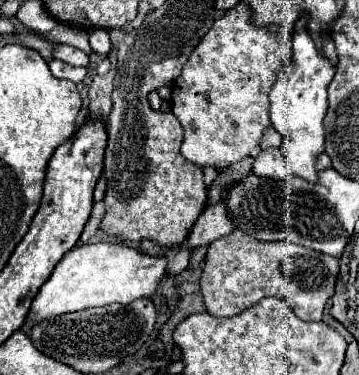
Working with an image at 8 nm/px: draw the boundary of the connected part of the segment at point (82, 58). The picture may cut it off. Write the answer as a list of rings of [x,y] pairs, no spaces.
[[[60,45],[56,51],[54,51],[54,57],[56,59],[62,59],[70,65],[80,65],[80,67],[86,67],[88,65],[88,55],[82,53],[80,49],[72,47],[72,45]]]

